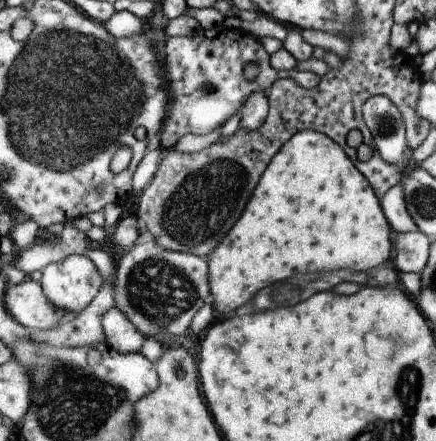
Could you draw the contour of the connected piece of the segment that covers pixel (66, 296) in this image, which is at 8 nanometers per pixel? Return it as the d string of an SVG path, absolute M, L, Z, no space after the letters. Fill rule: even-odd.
M71 256L67 260L47 264L43 278L41 278L43 292L47 294L51 304L57 310L71 312L71 316L77 316L79 312L87 310L87 306L91 306L91 302L95 302L95 296L101 292L103 284L105 284L103 274L99 272L99 268L95 266L95 262L89 256Z

